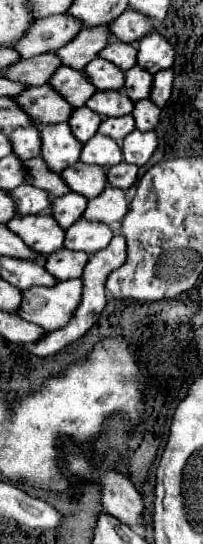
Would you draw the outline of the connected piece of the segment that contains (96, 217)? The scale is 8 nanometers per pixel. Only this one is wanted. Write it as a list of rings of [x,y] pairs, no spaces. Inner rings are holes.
[[[105,187],[97,197],[89,199],[83,217],[89,221],[99,221],[99,223],[109,225],[109,223],[121,221],[125,213],[127,213],[125,193],[121,189]]]

